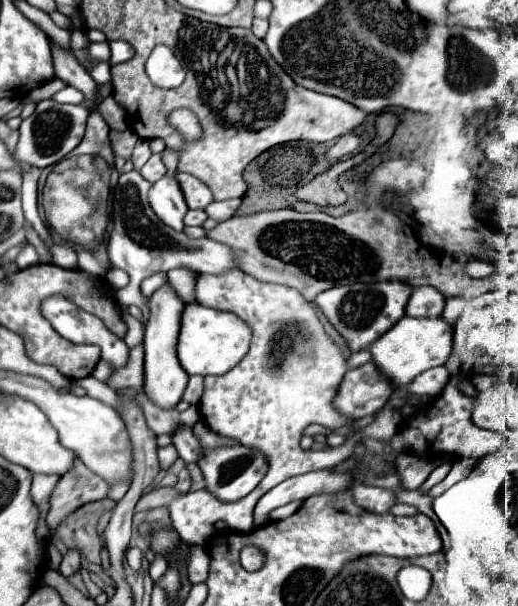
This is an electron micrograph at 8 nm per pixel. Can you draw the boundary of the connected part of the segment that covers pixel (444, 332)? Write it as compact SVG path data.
M403 316L389 332L385 332L379 340L371 344L371 354L373 362L377 368L393 380L393 396L405 396L403 386L409 384L415 376L421 372L443 366L451 354L451 344L453 344L453 328L441 318L413 318L413 316Z

